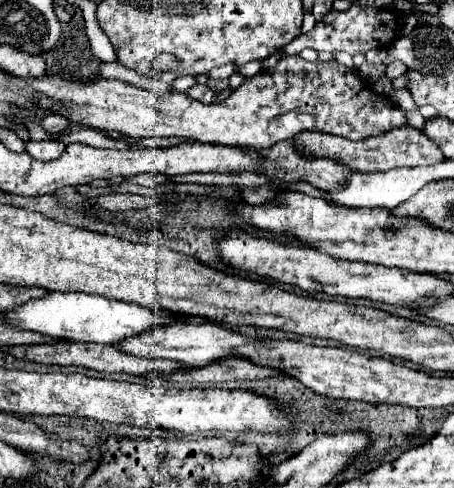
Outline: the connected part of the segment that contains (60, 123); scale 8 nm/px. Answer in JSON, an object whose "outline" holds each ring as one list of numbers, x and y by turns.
{"outline":[[48,114,44,120,42,120,42,128,48,132,48,134,58,134,62,130,68,128,68,120,60,114]]}

